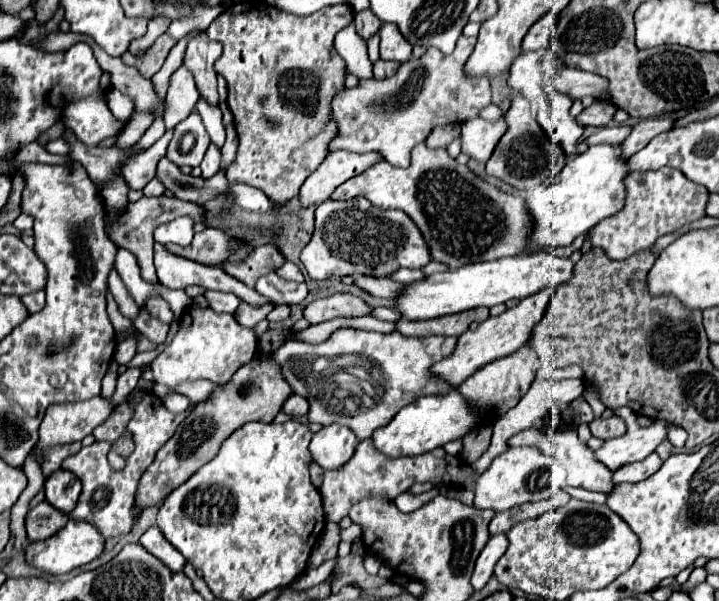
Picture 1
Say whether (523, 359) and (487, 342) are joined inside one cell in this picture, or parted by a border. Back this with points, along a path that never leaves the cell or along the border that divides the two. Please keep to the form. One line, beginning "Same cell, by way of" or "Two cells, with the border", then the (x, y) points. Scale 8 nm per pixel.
Two cells, with the border (458, 389), (464, 380), (473, 376), (474, 372), (483, 368), (486, 364), (506, 356), (511, 356), (514, 352), (522, 349), (524, 344), (529, 343)

